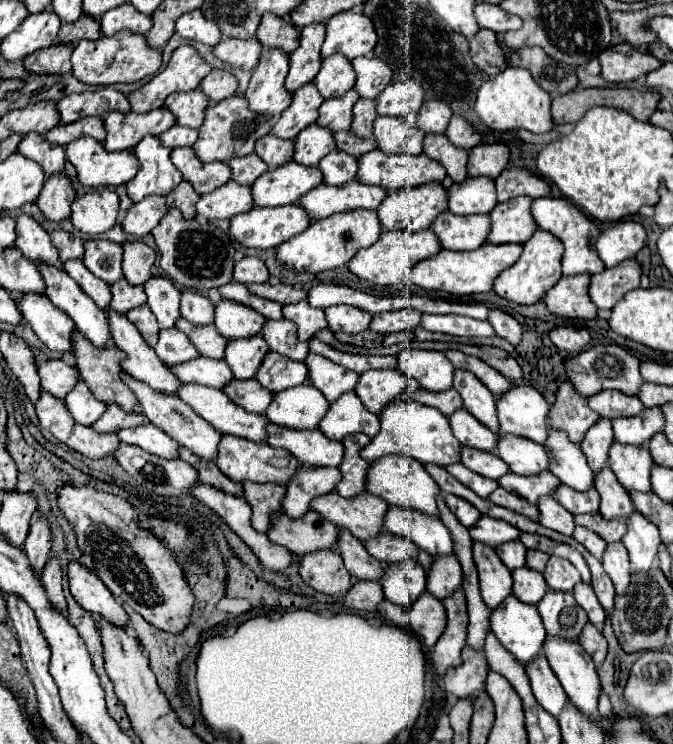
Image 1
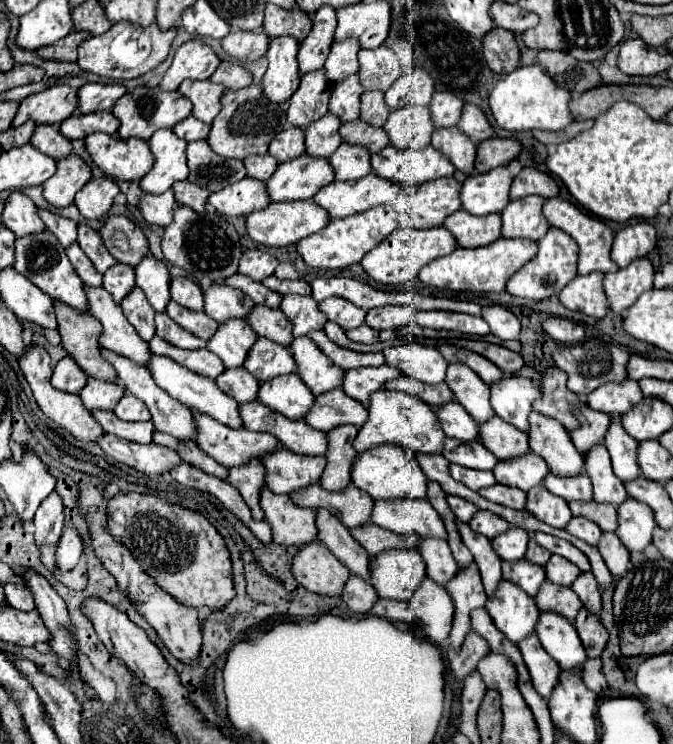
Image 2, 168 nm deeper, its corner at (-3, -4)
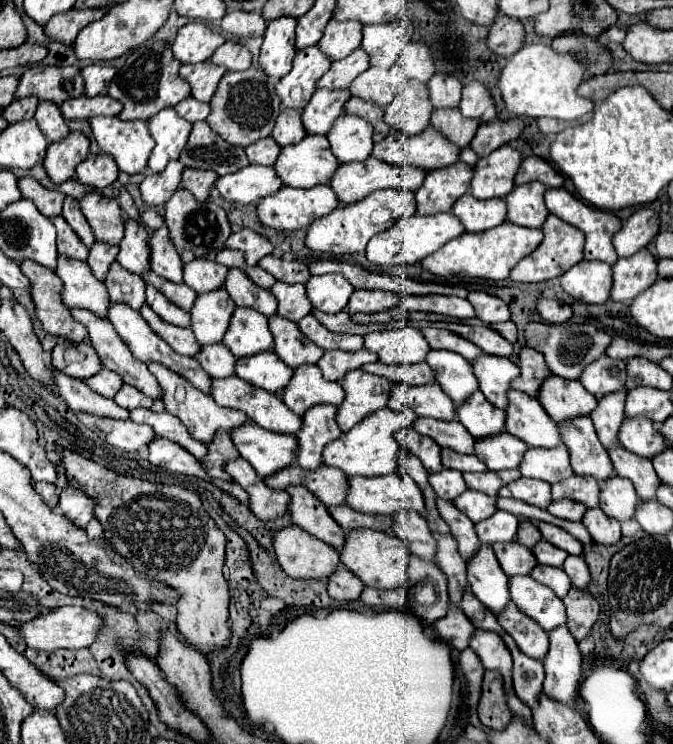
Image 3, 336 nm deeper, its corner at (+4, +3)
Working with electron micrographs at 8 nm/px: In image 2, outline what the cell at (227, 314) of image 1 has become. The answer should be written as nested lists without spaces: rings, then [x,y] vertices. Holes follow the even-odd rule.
[[[211,284],[211,288],[205,292],[205,314],[217,320],[219,324],[227,320],[235,320],[235,318],[245,320],[253,308],[255,304],[249,300],[249,296],[245,296],[243,292],[235,292],[235,288],[225,288],[225,284]]]

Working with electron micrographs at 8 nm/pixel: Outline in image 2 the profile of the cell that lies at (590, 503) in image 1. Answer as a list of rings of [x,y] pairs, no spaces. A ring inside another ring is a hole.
[[[549,474],[543,484],[549,492],[561,496],[567,502],[589,502],[593,500],[593,486],[589,476],[577,476],[573,480],[559,480],[559,476]]]

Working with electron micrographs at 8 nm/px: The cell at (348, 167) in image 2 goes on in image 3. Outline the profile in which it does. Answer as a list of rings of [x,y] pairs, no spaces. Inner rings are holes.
[[[342,113],[326,137],[340,163],[364,161],[372,153],[372,123],[358,115]]]

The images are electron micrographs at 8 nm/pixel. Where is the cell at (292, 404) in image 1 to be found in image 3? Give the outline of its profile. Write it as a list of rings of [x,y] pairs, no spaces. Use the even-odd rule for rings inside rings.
[[[262,351],[256,355],[240,357],[236,359],[234,371],[244,381],[270,393],[280,393],[292,377],[292,369],[282,363],[274,351]]]

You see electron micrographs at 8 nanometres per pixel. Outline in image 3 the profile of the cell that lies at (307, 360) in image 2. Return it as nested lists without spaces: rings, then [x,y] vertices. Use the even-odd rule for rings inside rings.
[[[280,315],[268,317],[268,325],[274,337],[274,353],[292,369],[296,369],[302,363],[318,363],[318,357],[322,357],[324,349],[318,349],[312,341],[306,341],[302,333],[298,333],[298,325],[292,321],[286,321]]]

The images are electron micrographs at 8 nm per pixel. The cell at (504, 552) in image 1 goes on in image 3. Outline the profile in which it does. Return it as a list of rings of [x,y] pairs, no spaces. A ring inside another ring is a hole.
[[[496,511],[492,517],[488,517],[486,521],[478,521],[474,525],[476,535],[482,543],[494,545],[494,543],[508,543],[516,539],[516,531],[518,531],[518,519],[508,513],[508,511]]]

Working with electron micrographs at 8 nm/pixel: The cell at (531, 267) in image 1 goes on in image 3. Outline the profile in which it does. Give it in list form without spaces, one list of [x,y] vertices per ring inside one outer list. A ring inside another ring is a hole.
[[[548,215],[548,219],[542,225],[544,231],[544,241],[542,245],[530,253],[528,257],[524,257],[510,273],[512,281],[520,281],[520,283],[540,283],[546,279],[554,279],[562,273],[566,273],[572,265],[580,263],[584,259],[584,233],[580,229],[576,229],[574,225],[562,221],[556,215]]]

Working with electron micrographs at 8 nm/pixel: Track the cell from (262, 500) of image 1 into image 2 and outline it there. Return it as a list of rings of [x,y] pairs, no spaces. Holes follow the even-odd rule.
[[[253,460],[249,468],[231,468],[229,470],[229,480],[233,488],[237,488],[249,506],[253,520],[263,520],[263,510],[259,506],[261,500],[261,490],[265,488],[265,468],[259,460]]]

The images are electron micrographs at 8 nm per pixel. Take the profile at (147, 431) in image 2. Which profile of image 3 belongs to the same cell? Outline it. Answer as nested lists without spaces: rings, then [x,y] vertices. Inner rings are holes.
[[[48,361],[48,369],[52,371],[52,379],[58,387],[58,395],[66,401],[66,405],[72,411],[76,411],[76,413],[86,411],[86,413],[94,413],[98,417],[128,419],[128,411],[122,409],[120,405],[116,405],[114,399],[106,399],[106,397],[98,395],[96,391],[92,391],[84,381],[60,373],[56,367],[52,367],[50,361]]]

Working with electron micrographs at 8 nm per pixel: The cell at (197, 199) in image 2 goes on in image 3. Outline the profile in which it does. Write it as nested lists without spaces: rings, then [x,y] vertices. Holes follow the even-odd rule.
[[[184,169],[180,187],[194,193],[196,201],[206,201],[210,197],[210,191],[214,187],[214,181],[218,179],[218,173],[214,171],[202,171],[202,169]]]

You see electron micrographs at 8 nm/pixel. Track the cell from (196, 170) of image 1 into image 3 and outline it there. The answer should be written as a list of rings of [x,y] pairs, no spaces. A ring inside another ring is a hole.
[[[206,121],[194,123],[190,139],[180,153],[180,161],[186,167],[212,169],[220,175],[234,173],[248,165],[244,149],[218,137]]]

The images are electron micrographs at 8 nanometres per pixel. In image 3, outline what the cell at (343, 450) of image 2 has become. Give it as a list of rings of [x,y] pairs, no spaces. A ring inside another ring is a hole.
[[[312,405],[302,415],[302,427],[296,431],[296,463],[302,469],[316,469],[322,465],[322,449],[342,431],[334,421],[334,405]]]

